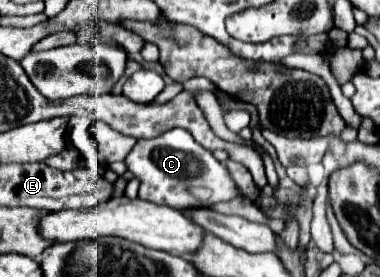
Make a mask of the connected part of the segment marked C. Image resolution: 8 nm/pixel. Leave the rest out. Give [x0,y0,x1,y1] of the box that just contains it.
[126,128,240,210]

